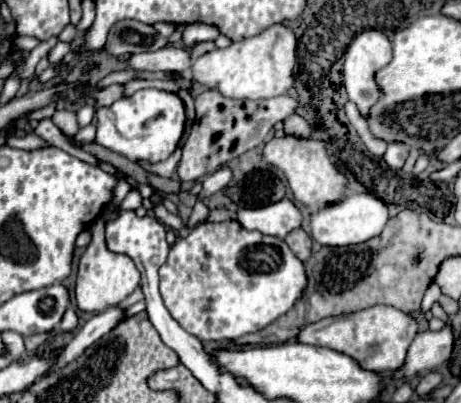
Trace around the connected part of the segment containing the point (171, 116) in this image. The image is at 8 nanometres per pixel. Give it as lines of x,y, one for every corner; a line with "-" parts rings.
141,89
141,91
133,93
131,97
119,99
111,107
101,107
97,111
97,143
115,153
121,153
129,161
139,161
139,159
145,159
151,163
165,161
177,149
183,129
185,129
183,101
175,93
167,93
167,91
159,91
159,89

